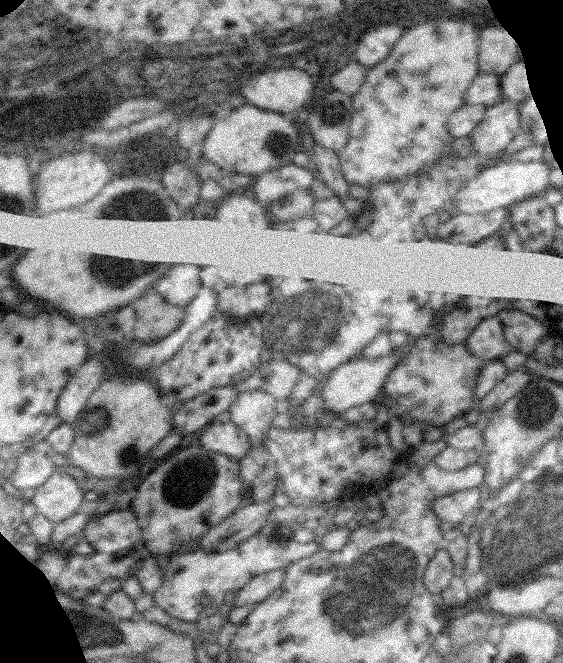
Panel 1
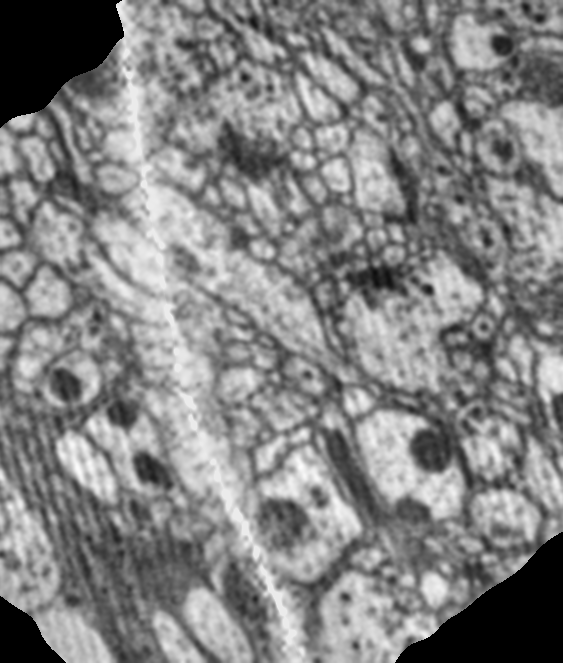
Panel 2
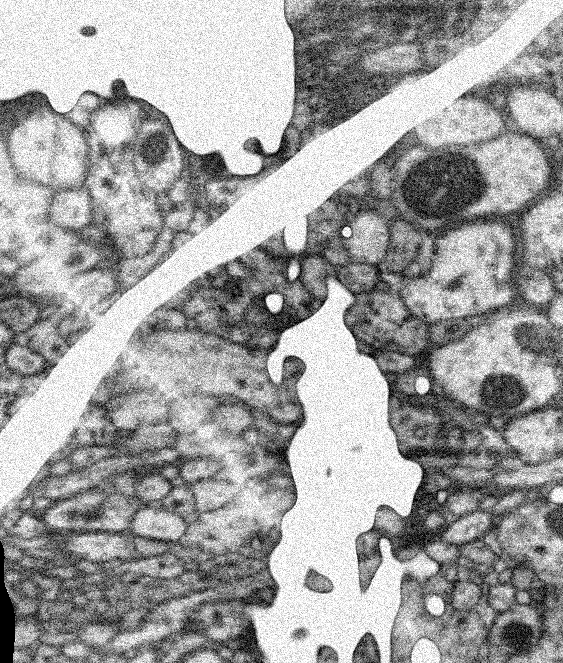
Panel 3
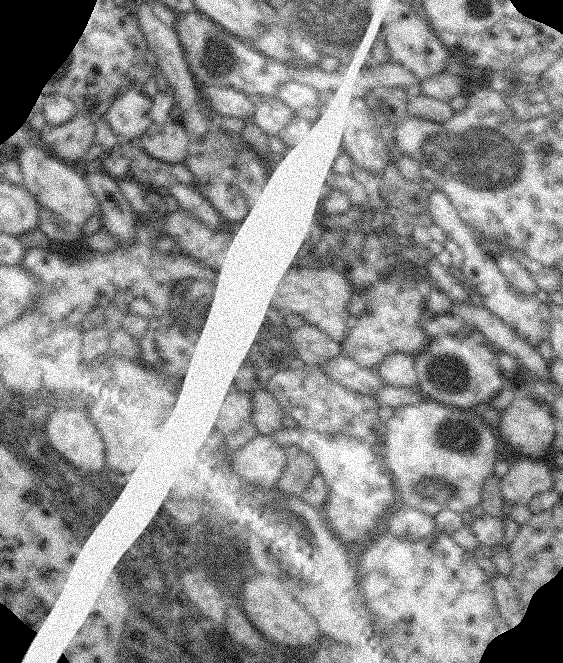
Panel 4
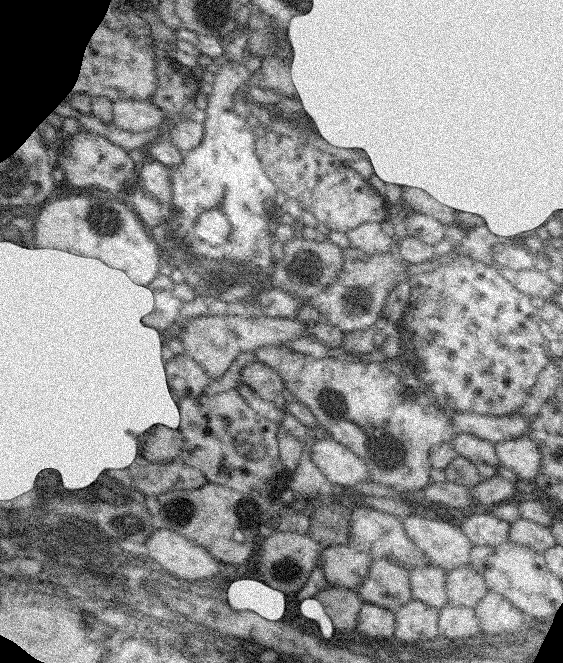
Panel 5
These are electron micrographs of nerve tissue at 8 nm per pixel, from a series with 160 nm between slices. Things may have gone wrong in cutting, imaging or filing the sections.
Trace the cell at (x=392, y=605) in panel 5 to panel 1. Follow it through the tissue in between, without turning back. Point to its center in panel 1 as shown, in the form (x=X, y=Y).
(x=486, y=90)

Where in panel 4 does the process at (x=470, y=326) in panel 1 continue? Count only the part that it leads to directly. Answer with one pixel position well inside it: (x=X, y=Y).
(x=153, y=172)

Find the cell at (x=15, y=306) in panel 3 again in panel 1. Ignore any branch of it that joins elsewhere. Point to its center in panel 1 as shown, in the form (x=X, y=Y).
(x=535, y=220)

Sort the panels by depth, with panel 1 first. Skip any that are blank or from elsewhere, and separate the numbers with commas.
1, 4, 3, 2, 5

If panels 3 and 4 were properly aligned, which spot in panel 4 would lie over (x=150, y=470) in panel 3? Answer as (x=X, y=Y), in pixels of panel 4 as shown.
(x=225, y=125)

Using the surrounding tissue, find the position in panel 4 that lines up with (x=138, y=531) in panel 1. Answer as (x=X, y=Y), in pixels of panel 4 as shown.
(x=519, y=392)

